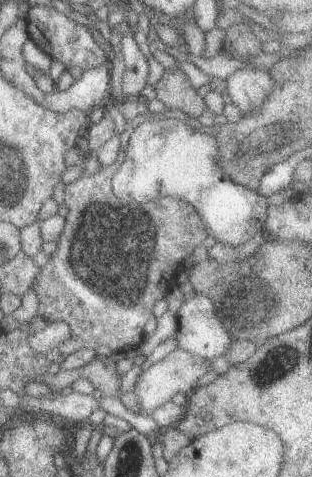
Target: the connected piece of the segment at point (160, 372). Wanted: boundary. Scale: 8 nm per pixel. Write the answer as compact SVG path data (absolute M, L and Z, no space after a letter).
M175 348L166 357L162 357L156 363L152 363L148 369L144 369L136 377L131 390L135 395L135 401L138 405L136 414L150 416L150 413L158 405L169 401L173 395L179 392L186 394L190 390L193 390L197 379L210 372L211 369L210 365L208 365L208 360L202 359L202 357L194 357L190 353L184 353L182 349Z

